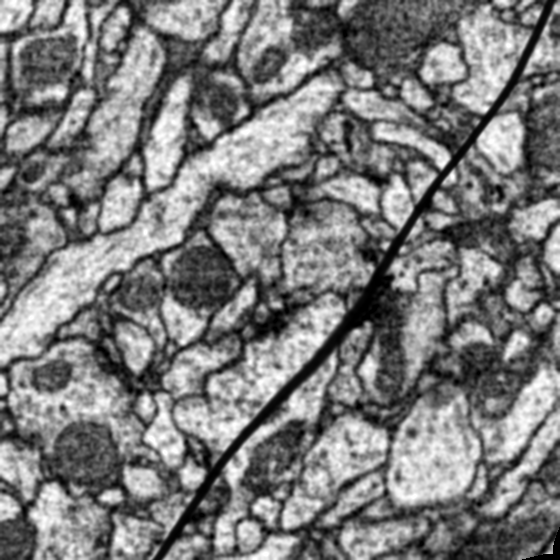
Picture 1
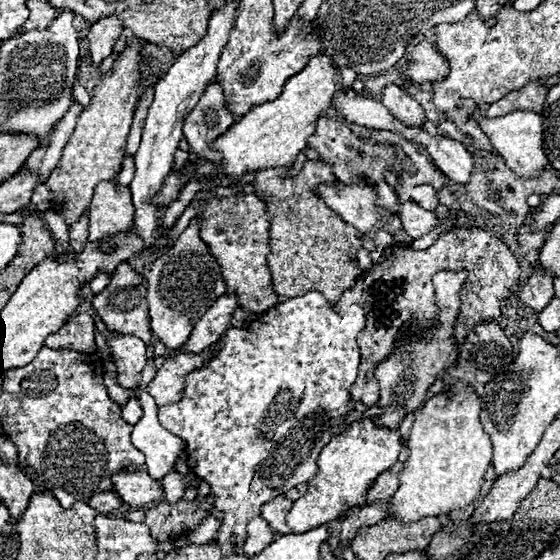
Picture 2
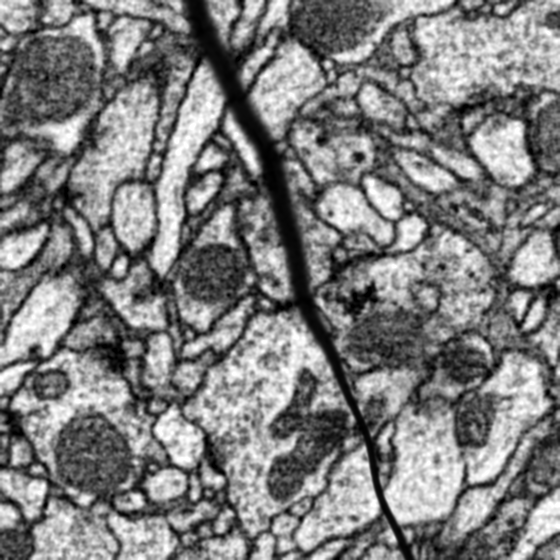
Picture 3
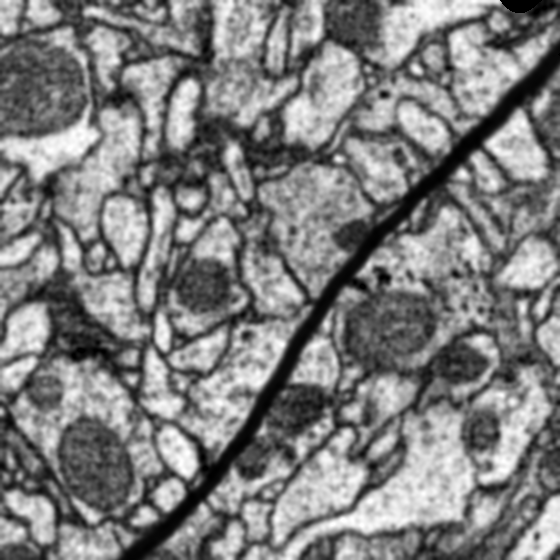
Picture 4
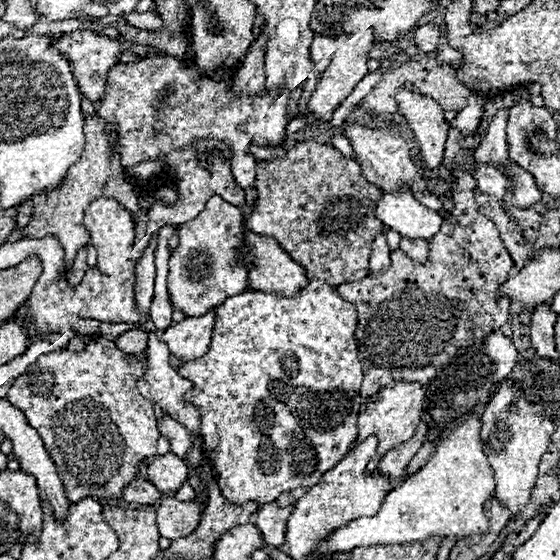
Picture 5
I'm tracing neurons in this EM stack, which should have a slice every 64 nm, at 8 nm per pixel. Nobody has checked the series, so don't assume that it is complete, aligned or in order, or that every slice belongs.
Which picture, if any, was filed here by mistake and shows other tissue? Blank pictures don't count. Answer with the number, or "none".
none

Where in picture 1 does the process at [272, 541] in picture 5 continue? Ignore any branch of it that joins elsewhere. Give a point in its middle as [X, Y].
[265, 509]

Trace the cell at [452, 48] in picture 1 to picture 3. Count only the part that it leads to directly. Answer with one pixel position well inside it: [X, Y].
[403, 50]

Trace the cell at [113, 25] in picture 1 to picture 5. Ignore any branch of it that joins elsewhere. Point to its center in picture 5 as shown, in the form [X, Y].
[91, 57]

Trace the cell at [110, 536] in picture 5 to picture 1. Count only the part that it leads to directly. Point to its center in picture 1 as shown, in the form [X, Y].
[70, 533]

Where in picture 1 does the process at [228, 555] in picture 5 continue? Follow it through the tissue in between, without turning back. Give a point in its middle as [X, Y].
[250, 533]

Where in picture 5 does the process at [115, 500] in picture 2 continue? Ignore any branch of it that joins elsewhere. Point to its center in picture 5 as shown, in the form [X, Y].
[141, 492]

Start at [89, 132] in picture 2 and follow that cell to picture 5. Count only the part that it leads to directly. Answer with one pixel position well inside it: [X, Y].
[99, 174]

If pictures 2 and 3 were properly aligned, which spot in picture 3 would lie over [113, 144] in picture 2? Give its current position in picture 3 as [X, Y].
[139, 136]

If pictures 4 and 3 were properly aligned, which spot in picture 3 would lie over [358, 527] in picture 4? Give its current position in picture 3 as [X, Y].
[384, 544]

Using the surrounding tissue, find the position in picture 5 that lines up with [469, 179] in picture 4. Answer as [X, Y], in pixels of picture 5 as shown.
[495, 185]

